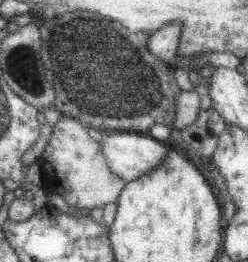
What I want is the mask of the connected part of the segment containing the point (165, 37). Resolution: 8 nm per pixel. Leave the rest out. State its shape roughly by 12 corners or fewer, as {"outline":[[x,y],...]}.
{"outline":[[180,20],[147,37],[148,51],[175,68]]}

